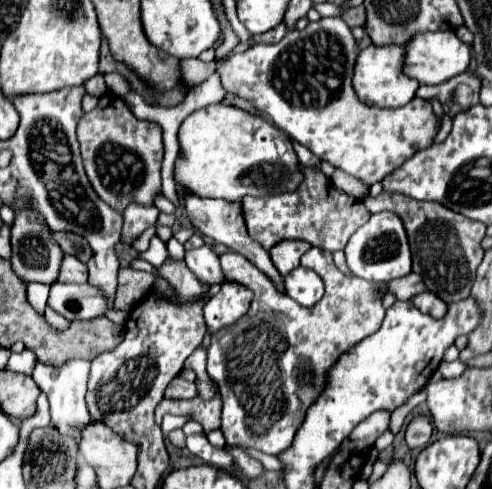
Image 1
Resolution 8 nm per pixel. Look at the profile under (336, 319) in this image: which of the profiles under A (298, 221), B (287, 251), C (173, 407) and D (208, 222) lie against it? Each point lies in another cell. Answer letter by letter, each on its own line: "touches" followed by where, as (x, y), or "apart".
A: touches (321, 248)
B: touches (303, 254)
C: touches (221, 408)
D: touches (257, 268)

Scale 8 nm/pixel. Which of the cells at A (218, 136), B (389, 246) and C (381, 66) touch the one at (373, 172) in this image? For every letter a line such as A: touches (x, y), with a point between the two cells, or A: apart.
A: touches (275, 125)
B: apart
C: touches (365, 102)

